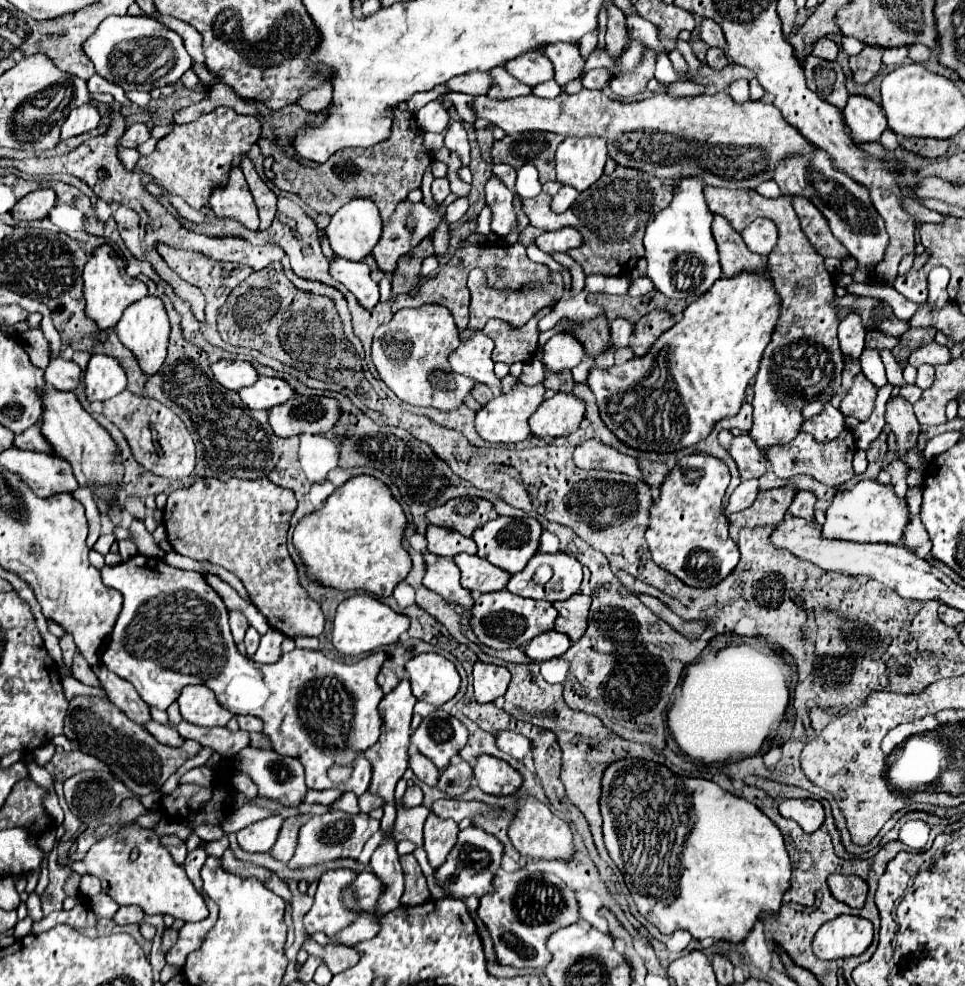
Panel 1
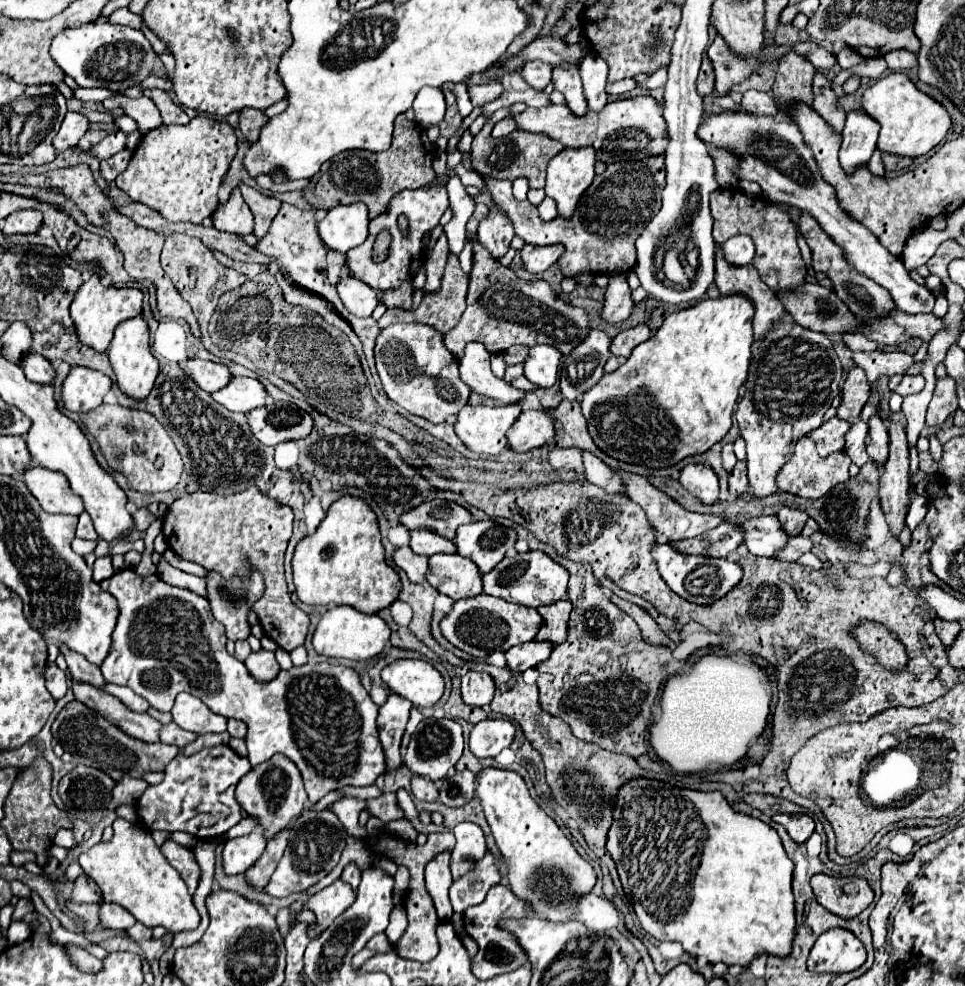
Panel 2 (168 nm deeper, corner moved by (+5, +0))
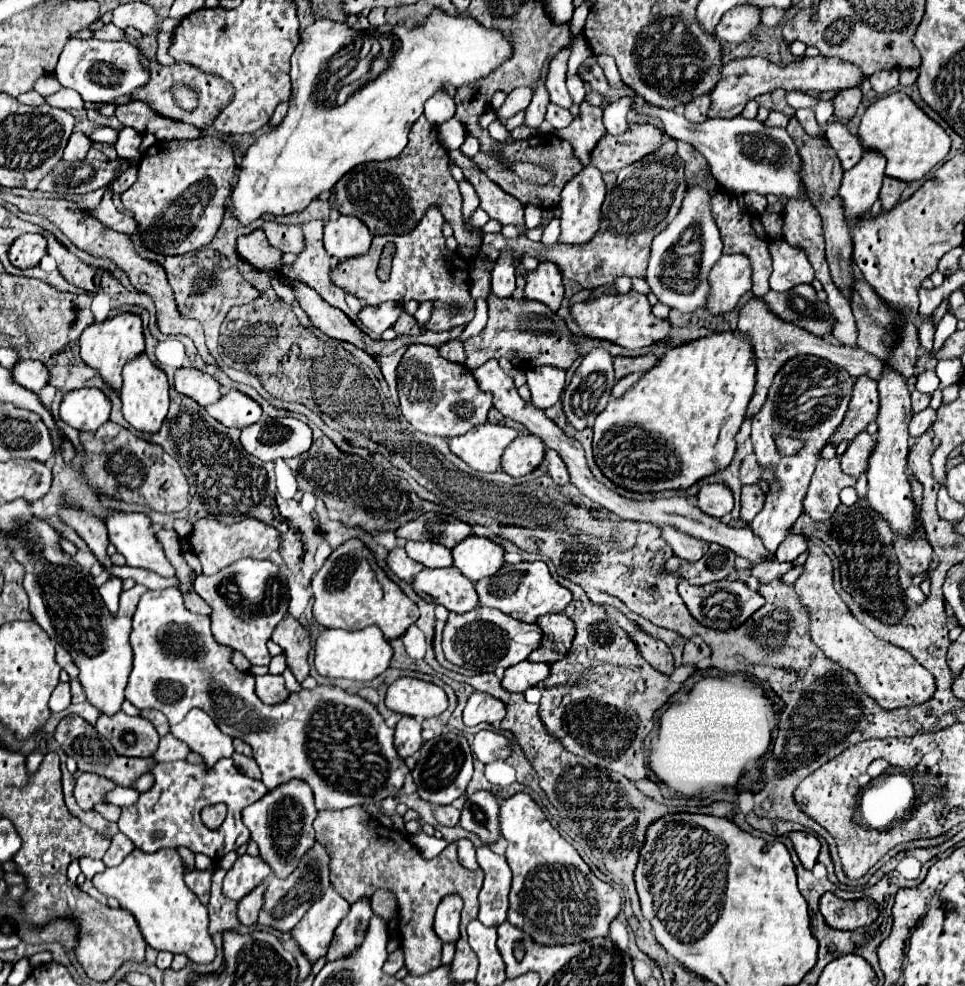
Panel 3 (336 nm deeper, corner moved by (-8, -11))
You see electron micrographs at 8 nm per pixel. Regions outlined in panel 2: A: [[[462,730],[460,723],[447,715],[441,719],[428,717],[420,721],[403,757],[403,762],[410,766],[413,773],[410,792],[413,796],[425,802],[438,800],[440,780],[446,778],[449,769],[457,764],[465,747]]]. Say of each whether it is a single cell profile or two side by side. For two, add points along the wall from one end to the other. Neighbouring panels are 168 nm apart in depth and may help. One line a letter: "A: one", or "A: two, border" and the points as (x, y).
A: two, border (413, 774), (420, 774), (438, 782)

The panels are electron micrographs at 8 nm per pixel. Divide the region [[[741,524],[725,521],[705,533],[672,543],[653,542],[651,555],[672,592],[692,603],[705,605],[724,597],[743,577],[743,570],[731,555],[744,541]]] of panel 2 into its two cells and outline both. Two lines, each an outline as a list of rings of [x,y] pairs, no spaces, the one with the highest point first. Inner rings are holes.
[[[725,521],[710,531],[690,539],[672,542],[671,545],[689,554],[729,558],[733,551],[743,543],[744,537],[744,529],[741,524]]]
[[[653,542],[651,555],[653,561],[656,562],[660,576],[664,579],[665,584],[668,584],[669,589],[672,589],[672,592],[679,597],[700,605],[711,604],[721,599],[743,577],[742,567],[735,563],[732,557],[708,557],[701,554],[689,554],[676,549],[676,546],[671,545],[670,542]]]

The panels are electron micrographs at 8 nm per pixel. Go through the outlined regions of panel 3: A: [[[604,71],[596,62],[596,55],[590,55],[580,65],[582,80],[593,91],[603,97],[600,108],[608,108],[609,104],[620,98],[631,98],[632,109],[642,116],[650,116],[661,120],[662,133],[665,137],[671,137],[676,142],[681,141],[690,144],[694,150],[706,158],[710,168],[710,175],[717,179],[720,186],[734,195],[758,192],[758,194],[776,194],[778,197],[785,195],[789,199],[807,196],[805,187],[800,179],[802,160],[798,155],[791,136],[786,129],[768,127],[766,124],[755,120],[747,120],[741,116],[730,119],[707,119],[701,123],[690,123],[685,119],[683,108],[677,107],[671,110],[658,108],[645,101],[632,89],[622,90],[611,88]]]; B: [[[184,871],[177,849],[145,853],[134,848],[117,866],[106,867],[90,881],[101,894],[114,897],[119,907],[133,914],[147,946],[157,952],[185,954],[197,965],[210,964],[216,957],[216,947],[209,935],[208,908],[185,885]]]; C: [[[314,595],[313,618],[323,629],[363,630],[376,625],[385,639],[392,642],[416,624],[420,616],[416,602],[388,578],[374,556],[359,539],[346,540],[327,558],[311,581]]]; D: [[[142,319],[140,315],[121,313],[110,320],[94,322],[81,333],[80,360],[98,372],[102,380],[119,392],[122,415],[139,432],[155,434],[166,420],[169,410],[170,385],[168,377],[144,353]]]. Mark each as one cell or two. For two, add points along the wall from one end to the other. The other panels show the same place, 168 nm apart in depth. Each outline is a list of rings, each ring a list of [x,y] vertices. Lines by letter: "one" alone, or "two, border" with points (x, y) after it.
A: one
B: one
C: one
D: two, border (143, 353), (141, 352), (121, 370), (119, 392)

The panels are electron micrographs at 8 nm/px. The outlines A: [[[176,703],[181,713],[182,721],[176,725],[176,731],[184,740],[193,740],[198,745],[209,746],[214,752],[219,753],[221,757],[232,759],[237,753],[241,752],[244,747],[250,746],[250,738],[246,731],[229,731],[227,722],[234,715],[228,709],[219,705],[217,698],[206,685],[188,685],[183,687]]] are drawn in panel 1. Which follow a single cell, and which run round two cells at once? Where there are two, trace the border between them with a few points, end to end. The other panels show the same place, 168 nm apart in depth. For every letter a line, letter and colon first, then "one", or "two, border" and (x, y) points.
A: two, border (182, 720), (203, 726), (225, 726)

